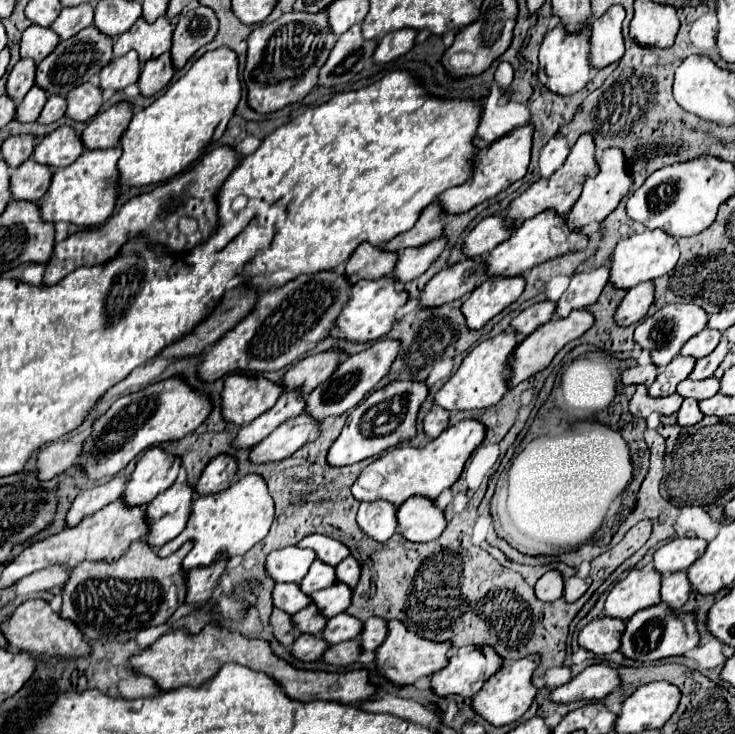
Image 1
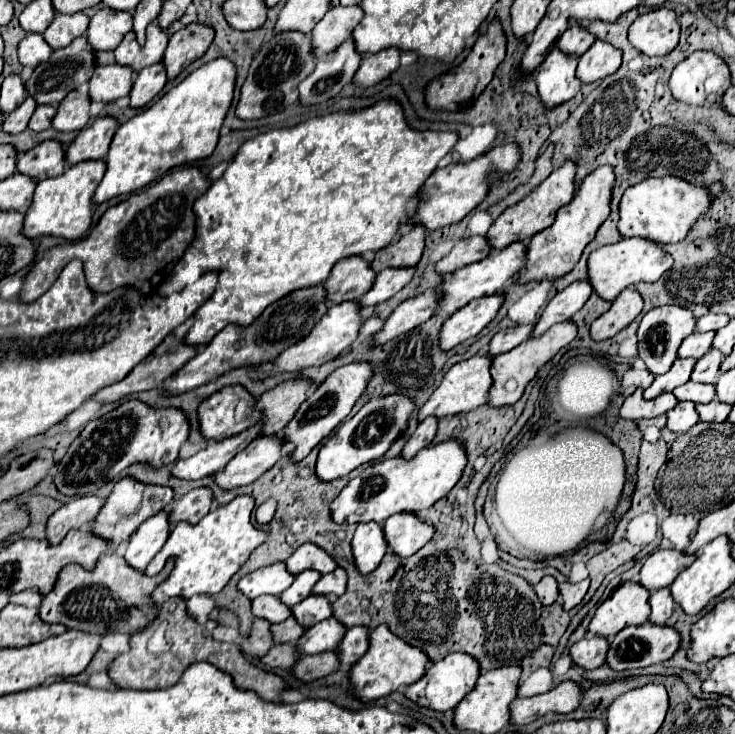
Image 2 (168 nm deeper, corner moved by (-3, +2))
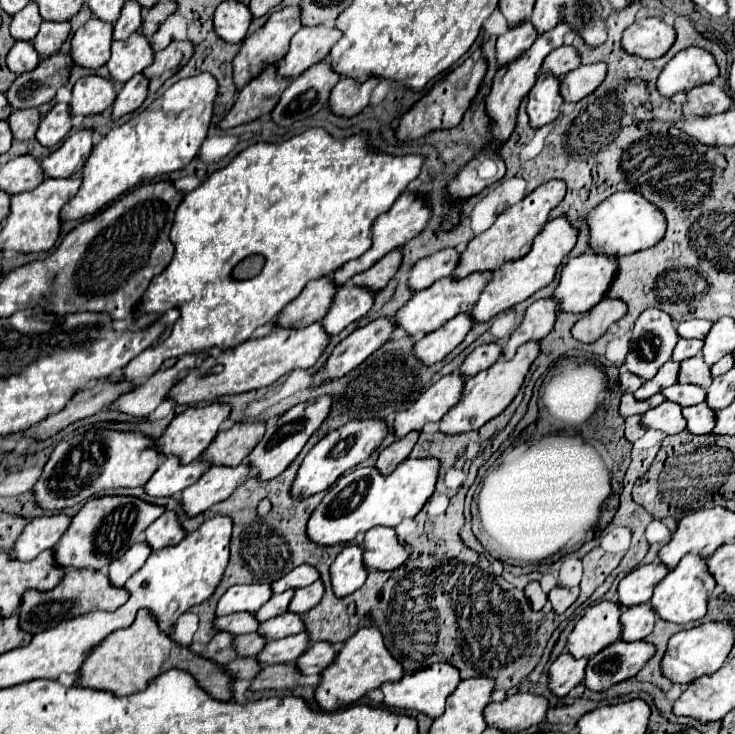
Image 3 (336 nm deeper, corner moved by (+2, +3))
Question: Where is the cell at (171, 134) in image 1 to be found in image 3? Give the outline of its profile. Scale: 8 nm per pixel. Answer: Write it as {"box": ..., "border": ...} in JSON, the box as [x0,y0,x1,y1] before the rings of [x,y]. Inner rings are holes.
{"box":[61,73,217,221],"border":[[[209,73],[181,79],[157,97],[143,113],[131,117],[121,127],[111,129],[93,147],[81,173],[81,187],[77,195],[61,209],[61,221],[95,215],[135,185],[151,181],[157,175],[183,169],[191,159],[195,159],[199,145],[207,137],[215,93],[217,81]]]}

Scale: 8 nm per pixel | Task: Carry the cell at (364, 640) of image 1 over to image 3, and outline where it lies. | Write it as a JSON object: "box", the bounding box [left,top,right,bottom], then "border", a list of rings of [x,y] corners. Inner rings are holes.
{"box":[295,643,337,675],"border":[[[313,643],[305,649],[305,653],[295,661],[295,667],[301,675],[321,673],[337,655],[337,647],[331,643]]]}

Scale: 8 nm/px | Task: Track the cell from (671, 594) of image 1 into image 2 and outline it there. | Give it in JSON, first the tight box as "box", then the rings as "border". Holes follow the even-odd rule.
{"box":[650,588,676,624],"border":[[[670,588],[652,592],[652,596],[650,596],[650,606],[652,606],[650,622],[654,622],[654,624],[664,624],[664,622],[672,616],[674,606],[676,606],[676,602],[672,602]]]}

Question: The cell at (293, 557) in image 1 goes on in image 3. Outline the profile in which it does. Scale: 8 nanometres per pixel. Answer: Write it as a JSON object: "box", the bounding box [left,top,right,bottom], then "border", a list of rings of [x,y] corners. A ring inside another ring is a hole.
{"box":[215,583,271,615],"border":[[[253,583],[253,585],[233,585],[225,591],[225,595],[219,599],[215,615],[229,615],[229,613],[255,613],[263,603],[271,599],[271,589],[267,583]]]}

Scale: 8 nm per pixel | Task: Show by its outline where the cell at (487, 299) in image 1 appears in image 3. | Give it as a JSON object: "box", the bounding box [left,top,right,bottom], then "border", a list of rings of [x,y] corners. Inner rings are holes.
{"box":[413,313,473,365],"border":[[[459,313],[459,317],[453,317],[451,321],[447,321],[447,325],[439,327],[433,333],[423,335],[415,347],[413,347],[413,355],[423,361],[423,365],[435,365],[439,361],[443,361],[469,333],[469,329],[473,327],[473,321],[467,313]]]}

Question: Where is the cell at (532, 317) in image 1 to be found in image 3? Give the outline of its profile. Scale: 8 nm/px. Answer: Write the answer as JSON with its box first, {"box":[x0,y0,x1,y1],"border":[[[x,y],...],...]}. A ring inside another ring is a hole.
{"box":[459,343,501,379],"border":[[[489,343],[489,345],[481,345],[475,351],[471,351],[467,355],[467,359],[463,361],[463,365],[459,367],[459,373],[467,379],[467,377],[475,377],[475,373],[489,369],[497,359],[501,357],[501,345],[499,343]]]}

